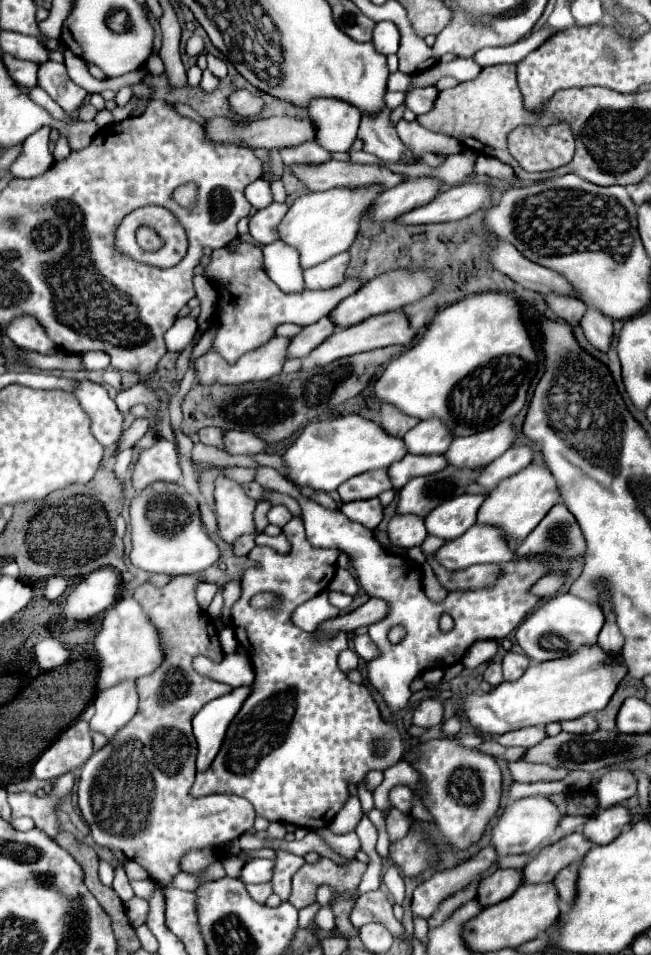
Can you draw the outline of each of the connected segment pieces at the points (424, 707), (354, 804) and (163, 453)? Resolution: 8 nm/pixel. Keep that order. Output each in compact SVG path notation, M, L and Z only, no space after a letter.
M424 698L418 708L414 710L414 724L416 726L424 726L424 728L432 728L442 724L444 720L444 706L440 700L436 698Z
M350 796L348 802L344 804L344 808L336 814L334 822L330 824L330 830L336 832L336 834L344 834L344 832L350 832L356 828L356 824L360 822L362 818L362 808L360 808L360 800L356 796Z
M158 440L152 448L142 450L134 466L134 488L148 488L154 482L178 482L182 476L176 444Z

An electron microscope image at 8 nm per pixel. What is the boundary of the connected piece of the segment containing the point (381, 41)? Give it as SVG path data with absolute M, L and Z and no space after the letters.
M378 22L374 30L374 46L380 54L396 54L400 46L400 30L396 28L394 22Z

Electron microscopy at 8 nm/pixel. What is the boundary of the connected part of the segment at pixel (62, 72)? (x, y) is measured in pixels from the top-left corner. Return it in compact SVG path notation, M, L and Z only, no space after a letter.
M46 62L38 70L38 86L48 92L50 98L54 98L64 112L76 110L82 100L86 98L86 90L74 84L66 72L66 66L60 62Z

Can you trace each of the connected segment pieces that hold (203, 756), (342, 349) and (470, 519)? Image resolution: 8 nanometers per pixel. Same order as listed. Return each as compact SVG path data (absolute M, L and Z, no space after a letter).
M252 686L234 688L230 694L224 694L212 702L208 702L192 720L194 736L198 740L198 760L196 768L206 770L214 756L218 754L228 724L234 720L234 714L240 712L240 704L248 698Z
M388 312L388 314L378 314L372 316L368 320L362 320L360 324L354 324L352 328L338 328L324 344L320 344L312 354L308 354L304 358L304 366L302 368L314 368L314 366L324 366L328 362L334 362L338 358L344 356L352 356L352 354L360 354L360 352L368 352L368 350L376 350L376 348L386 348L392 344L400 344L400 346L408 346L414 342L418 330L412 328L412 324L408 322L404 312Z
M462 494L446 504L440 504L426 516L426 530L444 540L454 540L462 536L474 522L478 508L482 506L484 496L480 494Z

